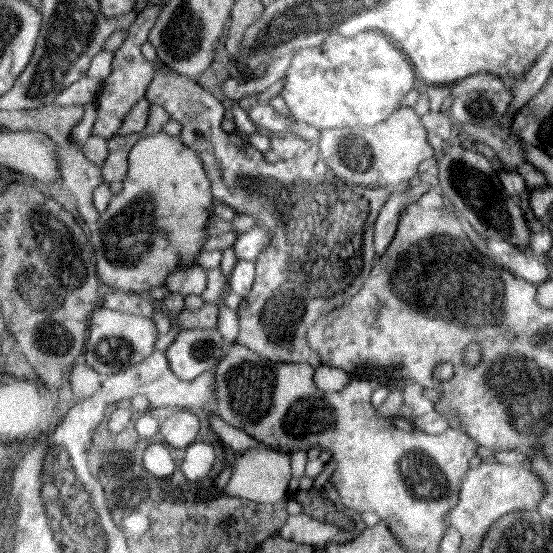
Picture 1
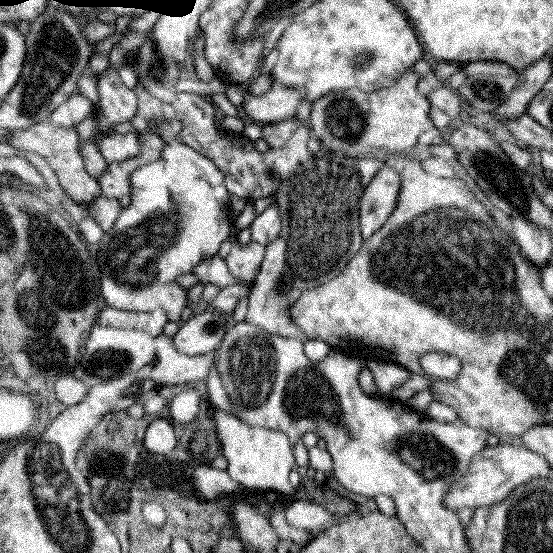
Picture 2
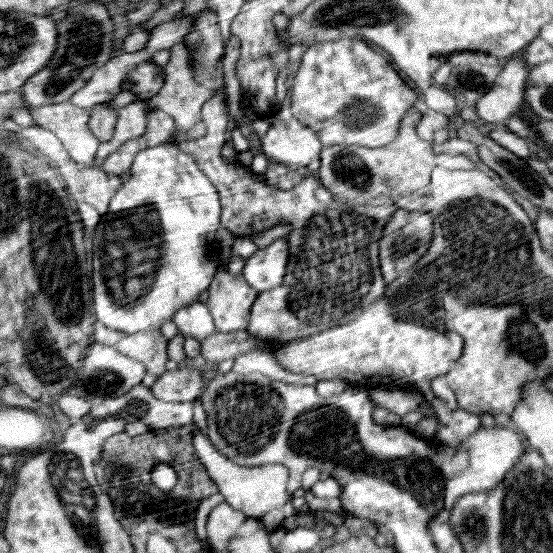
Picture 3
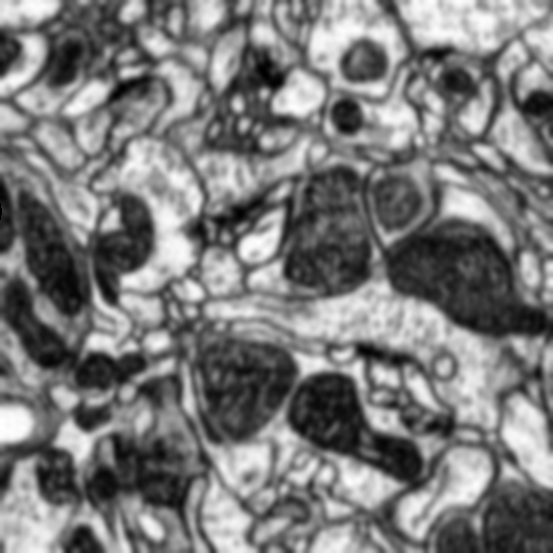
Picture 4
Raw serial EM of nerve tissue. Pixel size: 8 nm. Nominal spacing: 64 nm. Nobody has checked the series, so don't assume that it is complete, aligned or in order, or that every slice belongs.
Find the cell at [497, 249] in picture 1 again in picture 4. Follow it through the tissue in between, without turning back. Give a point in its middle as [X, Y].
[531, 270]

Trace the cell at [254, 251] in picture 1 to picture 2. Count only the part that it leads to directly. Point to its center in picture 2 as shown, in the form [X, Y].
[267, 227]

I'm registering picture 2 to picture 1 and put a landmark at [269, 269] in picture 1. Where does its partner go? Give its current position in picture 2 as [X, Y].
[274, 251]

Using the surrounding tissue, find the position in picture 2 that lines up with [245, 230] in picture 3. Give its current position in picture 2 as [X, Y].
[250, 194]

